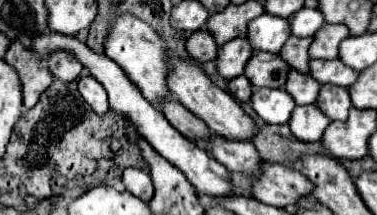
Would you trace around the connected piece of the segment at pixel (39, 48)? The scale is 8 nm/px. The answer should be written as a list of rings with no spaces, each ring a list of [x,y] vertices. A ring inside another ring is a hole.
[[[42,33],[42,35],[38,35],[38,37],[32,39],[32,51],[38,53],[40,57],[48,57],[48,53],[58,51],[58,49],[66,49],[66,51],[74,53],[74,55],[80,59],[80,63],[92,73],[92,77],[96,77],[96,79],[104,85],[104,89],[106,89],[106,93],[108,93],[108,97],[110,97],[110,99],[108,99],[108,101],[110,101],[110,107],[112,107],[116,113],[122,113],[124,117],[128,117],[128,119],[138,127],[140,135],[142,135],[164,159],[168,159],[174,167],[178,167],[178,169],[186,175],[186,179],[198,189],[200,195],[206,195],[206,197],[212,197],[212,199],[216,199],[216,197],[220,197],[220,195],[222,195],[222,197],[232,195],[232,177],[230,177],[230,171],[224,169],[214,157],[210,157],[210,155],[208,155],[204,149],[200,149],[196,143],[184,139],[184,137],[166,121],[166,117],[164,117],[160,111],[156,111],[156,109],[138,93],[138,87],[136,87],[130,79],[126,79],[124,71],[122,71],[112,59],[108,59],[106,55],[94,53],[86,43],[82,43],[82,41],[76,39],[76,37],[68,37],[68,35]]]

